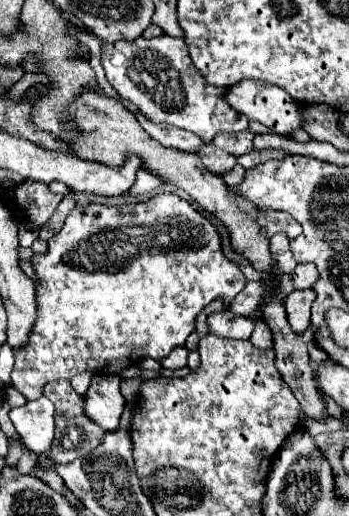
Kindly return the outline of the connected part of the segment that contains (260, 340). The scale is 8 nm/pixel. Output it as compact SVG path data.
M256 321L256 329L254 329L250 341L252 341L252 345L256 345L258 349L272 349L272 335L270 335L270 329L268 329L262 321Z

